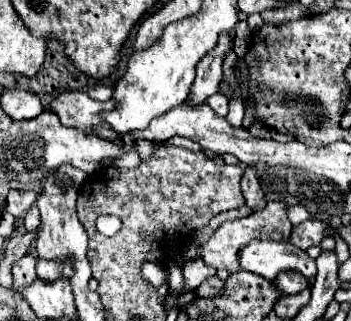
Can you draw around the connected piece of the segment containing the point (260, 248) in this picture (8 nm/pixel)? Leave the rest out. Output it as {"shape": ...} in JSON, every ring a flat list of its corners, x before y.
{"shape":[[252,240,238,252,240,268,262,278,276,278,280,270,300,270,306,278,316,276,314,260,294,244,276,240]]}

